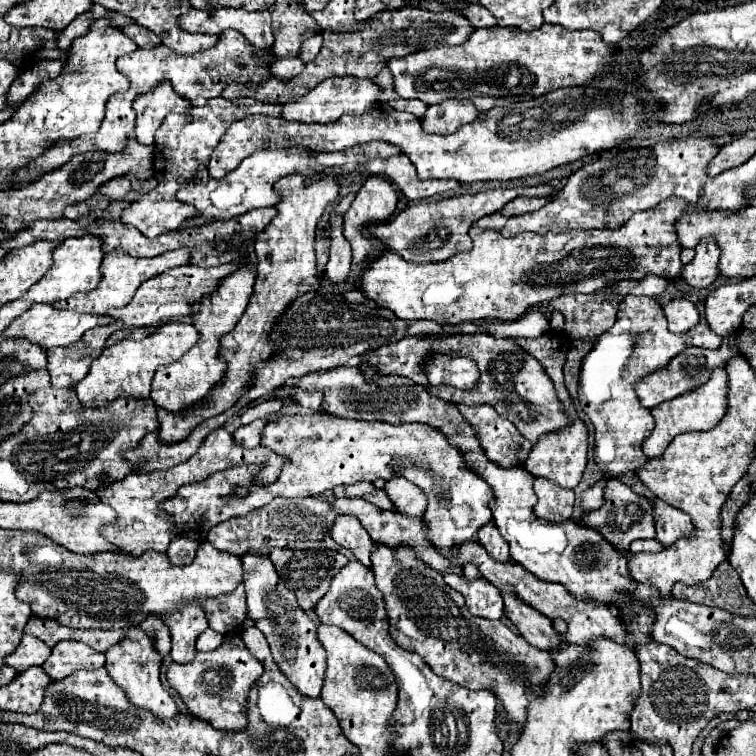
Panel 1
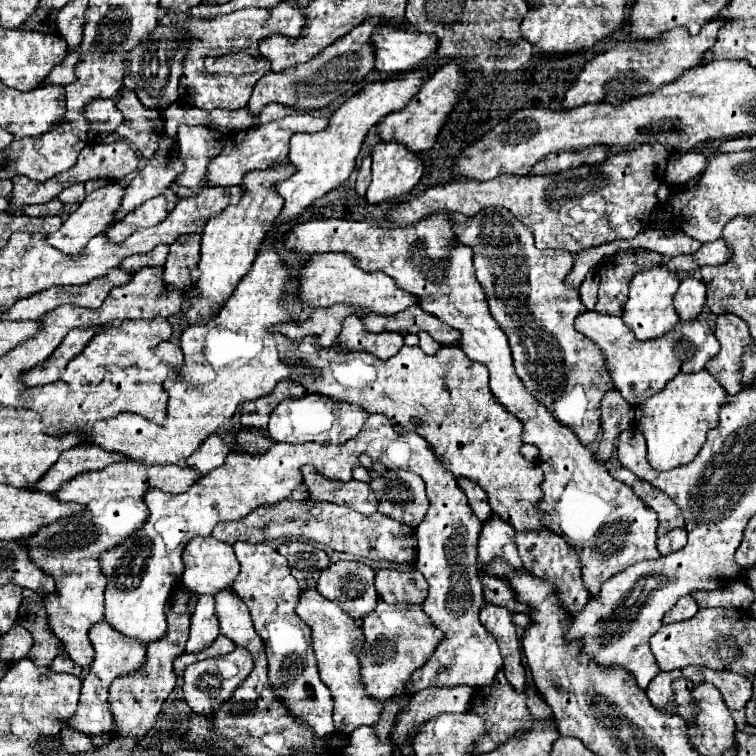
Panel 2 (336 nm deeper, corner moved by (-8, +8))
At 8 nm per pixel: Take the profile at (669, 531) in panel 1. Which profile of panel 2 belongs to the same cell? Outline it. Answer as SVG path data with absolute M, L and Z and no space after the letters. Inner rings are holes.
M620 467L620 469L612 469L610 475L622 483L626 483L646 505L650 505L656 513L658 513L658 535L664 535L668 533L670 529L676 529L676 527L684 527L684 517L682 517L682 511L680 507L662 491L658 491L656 487L652 487L650 483L634 477L628 469Z

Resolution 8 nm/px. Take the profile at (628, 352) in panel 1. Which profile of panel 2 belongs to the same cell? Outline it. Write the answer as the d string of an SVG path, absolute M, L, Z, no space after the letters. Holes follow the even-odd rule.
M664 267L642 271L630 281L630 293L622 311L622 321L636 333L636 339L640 341L658 339L674 329L674 325L678 323L678 313L672 307L672 297L678 285L680 285L678 275L670 273Z

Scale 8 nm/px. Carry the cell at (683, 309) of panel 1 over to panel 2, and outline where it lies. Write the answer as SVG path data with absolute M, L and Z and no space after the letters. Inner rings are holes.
M686 277L674 295L674 309L680 321L692 321L700 315L706 301L706 287L698 277Z

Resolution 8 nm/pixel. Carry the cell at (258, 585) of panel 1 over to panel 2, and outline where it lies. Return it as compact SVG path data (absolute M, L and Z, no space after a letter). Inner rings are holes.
M236 543L236 557L240 561L240 573L232 585L232 591L250 609L254 629L262 637L268 655L268 677L276 695L286 701L290 713L312 725L318 737L332 735L332 695L318 675L318 663L312 649L310 627L296 615L300 601L298 581L292 577L286 559L264 543Z

